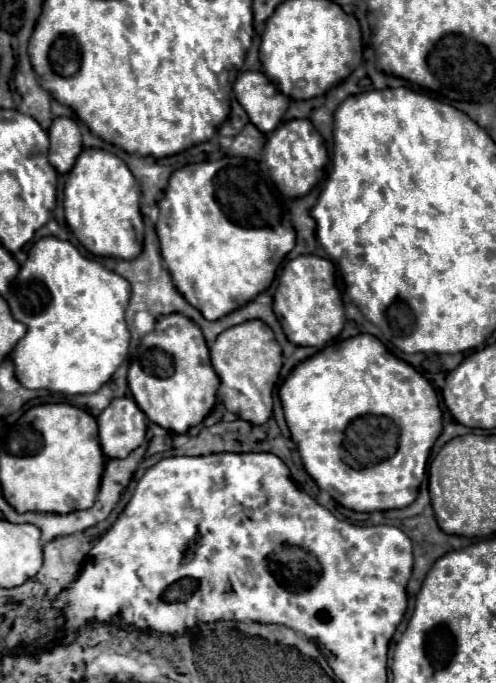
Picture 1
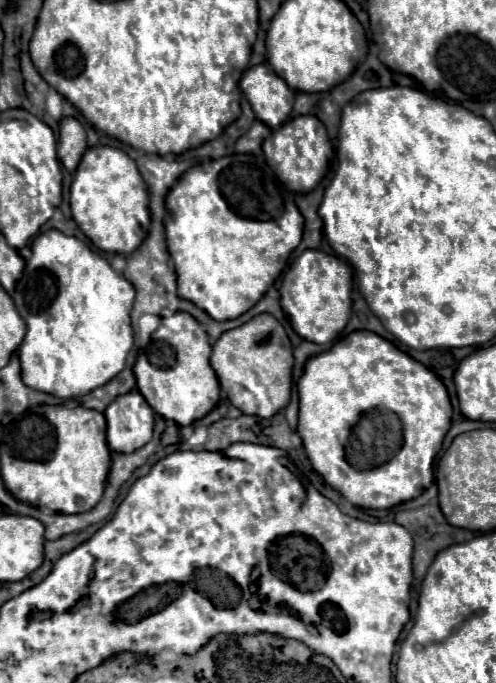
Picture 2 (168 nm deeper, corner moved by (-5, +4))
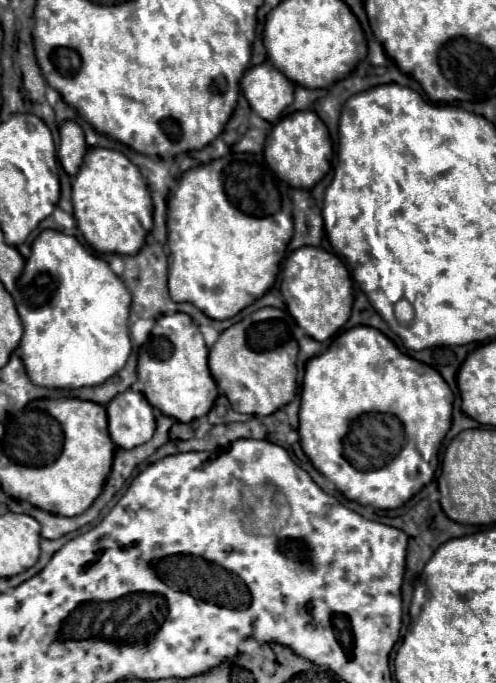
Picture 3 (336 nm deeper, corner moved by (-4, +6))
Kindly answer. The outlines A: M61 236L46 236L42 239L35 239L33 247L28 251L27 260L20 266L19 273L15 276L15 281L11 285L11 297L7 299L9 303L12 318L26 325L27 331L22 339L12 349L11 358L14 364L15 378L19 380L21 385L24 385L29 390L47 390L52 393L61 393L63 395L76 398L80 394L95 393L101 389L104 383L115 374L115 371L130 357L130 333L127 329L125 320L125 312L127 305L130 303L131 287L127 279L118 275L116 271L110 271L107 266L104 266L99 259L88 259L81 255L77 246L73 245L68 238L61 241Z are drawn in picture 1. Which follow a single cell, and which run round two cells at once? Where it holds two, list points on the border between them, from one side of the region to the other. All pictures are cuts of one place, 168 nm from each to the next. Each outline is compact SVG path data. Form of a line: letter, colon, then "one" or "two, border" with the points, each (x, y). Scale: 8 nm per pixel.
A: one

